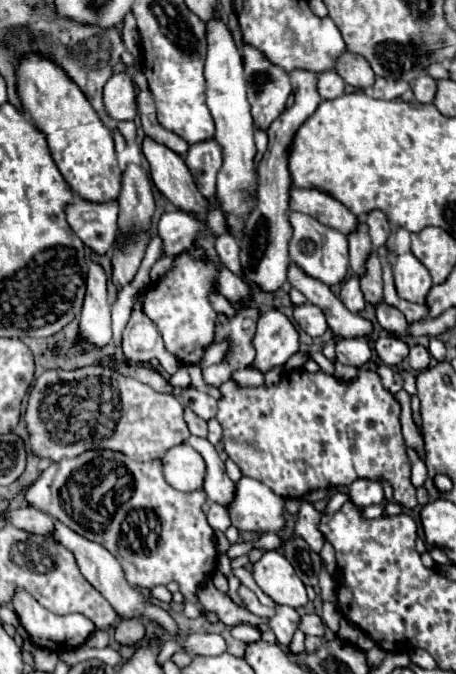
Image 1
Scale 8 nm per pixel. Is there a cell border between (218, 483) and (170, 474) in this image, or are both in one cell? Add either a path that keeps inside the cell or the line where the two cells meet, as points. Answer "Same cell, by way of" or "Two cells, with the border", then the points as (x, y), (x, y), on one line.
Two cells, with the border (187, 442), (196, 452), (200, 453), (205, 462), (203, 489)

